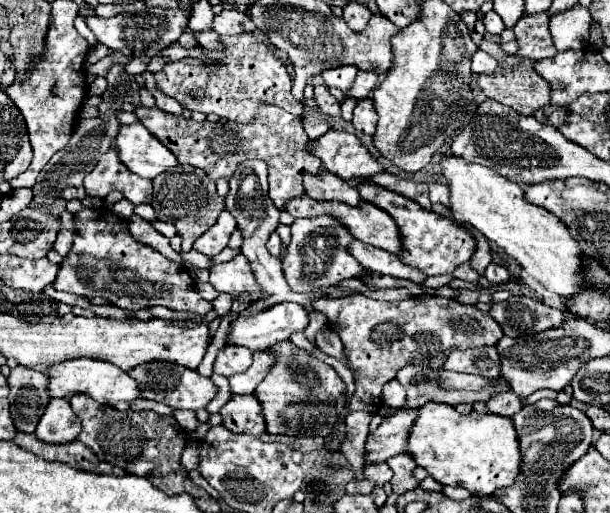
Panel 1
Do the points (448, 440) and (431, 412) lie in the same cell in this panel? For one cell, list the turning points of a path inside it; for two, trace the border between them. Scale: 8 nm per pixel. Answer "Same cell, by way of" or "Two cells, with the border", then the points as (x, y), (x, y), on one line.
Same cell, by way of (436, 430)

